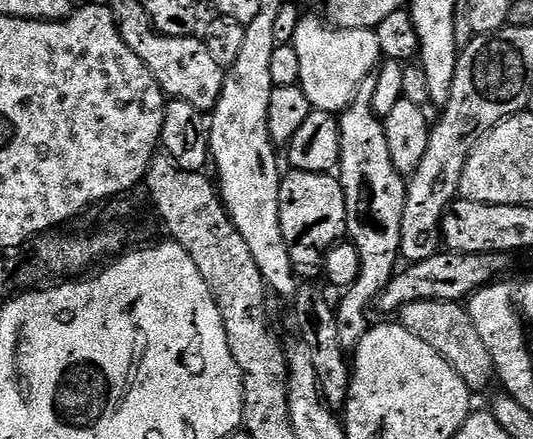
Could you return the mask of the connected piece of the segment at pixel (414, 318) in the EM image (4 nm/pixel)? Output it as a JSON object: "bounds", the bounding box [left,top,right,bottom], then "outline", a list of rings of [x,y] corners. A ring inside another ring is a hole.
{"bounds":[397,299,496,390],"outline":[[[421,299],[417,303],[409,303],[397,314],[398,324],[405,326],[417,339],[429,343],[437,355],[441,355],[465,379],[471,390],[487,389],[491,380],[496,380],[495,364],[489,355],[489,347],[485,347],[481,335],[477,335],[477,327],[473,327],[473,319],[466,308],[458,301],[438,301],[437,299]]]}

